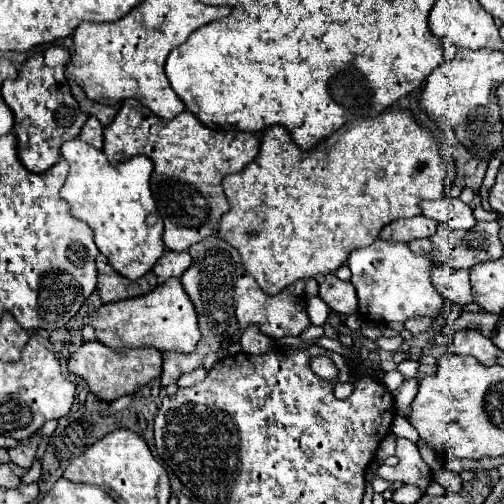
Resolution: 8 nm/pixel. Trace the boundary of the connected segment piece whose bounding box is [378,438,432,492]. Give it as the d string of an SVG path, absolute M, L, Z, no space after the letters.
M398 438L394 456L398 458L398 464L396 466L380 466L378 468L380 476L384 480L400 480L404 484L414 484L422 492L426 492L428 484L432 482L432 472L430 472L428 464L420 458L418 446L406 438Z

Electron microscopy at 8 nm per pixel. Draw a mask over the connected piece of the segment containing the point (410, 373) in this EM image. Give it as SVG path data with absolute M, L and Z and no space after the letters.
M404 360L404 362L398 364L398 372L404 376L404 380L410 380L410 378L414 378L416 372L418 372L418 362L414 362L414 360Z

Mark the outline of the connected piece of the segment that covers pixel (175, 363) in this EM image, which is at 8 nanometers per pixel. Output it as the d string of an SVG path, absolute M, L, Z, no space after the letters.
M210 236L198 244L194 244L188 254L192 256L192 266L182 274L180 282L196 306L198 328L202 338L194 352L166 352L162 350L162 376L160 386L174 384L180 374L192 372L202 366L202 360L210 352L218 352L222 344L234 344L240 340L248 326L258 326L262 334L280 340L284 336L300 336L308 326L306 314L306 298L304 298L304 282L294 282L294 296L280 292L278 296L264 294L252 276L248 276L240 264L238 252L220 240L218 236Z

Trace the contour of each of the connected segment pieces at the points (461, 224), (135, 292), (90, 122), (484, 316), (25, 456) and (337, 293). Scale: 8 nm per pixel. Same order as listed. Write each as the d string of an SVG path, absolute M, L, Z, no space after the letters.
M442 196L438 200L426 200L420 204L420 208L422 216L436 222L444 222L456 230L470 230L476 224L470 206L450 196Z
M102 254L96 256L96 268L98 268L98 286L96 286L96 290L102 298L102 302L116 302L116 300L144 296L144 294L152 292L158 286L154 272L152 272L152 276L144 276L144 278L132 282L132 280L120 276L118 272L114 272L110 262Z
M90 116L90 118L86 120L86 124L84 124L82 132L80 132L80 138L82 138L84 142L92 144L94 148L102 150L102 142L104 142L104 138L102 138L102 124L100 124L100 120L98 120L96 116Z
M462 312L454 322L446 324L446 328L442 330L442 334L446 338L452 338L454 332L458 330L478 330L482 336L492 336L494 328L498 326L498 314L490 314L490 312Z
M38 432L38 434L36 434L36 438L32 438L32 440L30 440L30 444L10 448L10 458L12 458L12 462L14 462L16 466L20 466L20 468L26 468L26 470L28 470L28 468L32 466L32 462L34 462L34 454L36 454L36 448L38 448L40 440L42 440L42 434Z
M326 274L320 282L320 298L338 314L356 314L358 300L352 282L342 282L334 274Z

